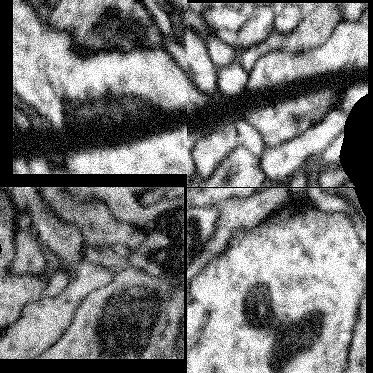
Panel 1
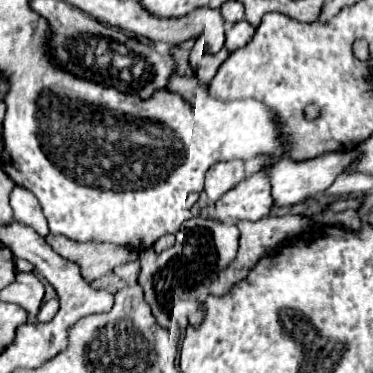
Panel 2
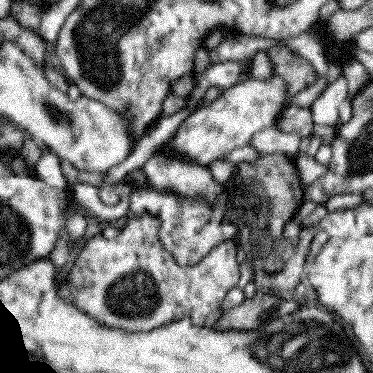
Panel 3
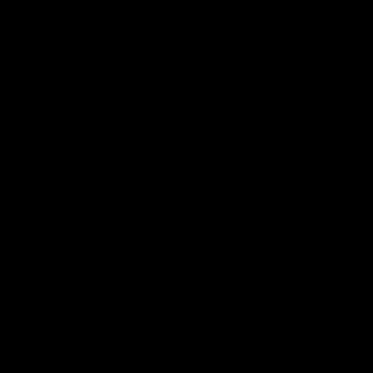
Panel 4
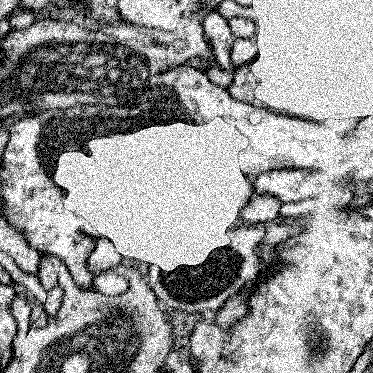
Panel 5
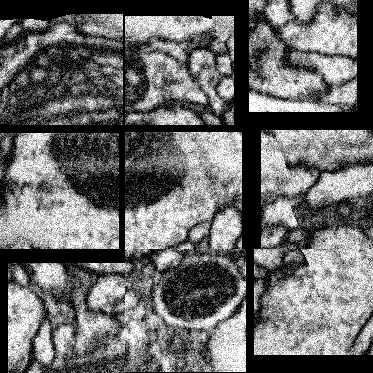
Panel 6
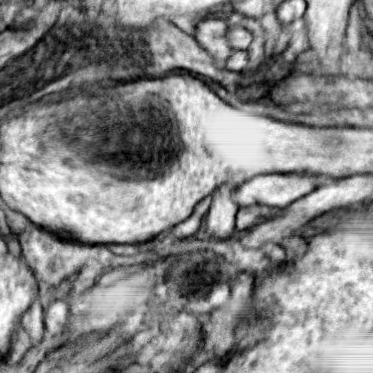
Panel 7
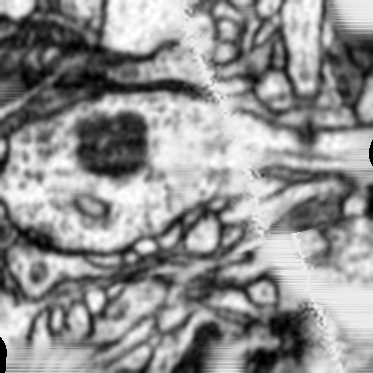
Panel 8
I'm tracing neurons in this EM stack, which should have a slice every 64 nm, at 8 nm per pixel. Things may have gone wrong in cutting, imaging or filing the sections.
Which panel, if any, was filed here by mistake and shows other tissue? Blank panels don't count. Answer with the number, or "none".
3

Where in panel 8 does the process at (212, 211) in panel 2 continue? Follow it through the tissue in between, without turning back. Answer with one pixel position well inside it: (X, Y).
(232, 235)

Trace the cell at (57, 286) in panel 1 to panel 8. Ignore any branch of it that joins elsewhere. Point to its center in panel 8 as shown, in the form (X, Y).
(78, 320)

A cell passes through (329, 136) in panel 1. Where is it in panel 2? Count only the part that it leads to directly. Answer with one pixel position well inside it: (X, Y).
(297, 181)

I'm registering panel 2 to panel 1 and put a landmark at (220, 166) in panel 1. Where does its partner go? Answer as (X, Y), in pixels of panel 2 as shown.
(227, 187)

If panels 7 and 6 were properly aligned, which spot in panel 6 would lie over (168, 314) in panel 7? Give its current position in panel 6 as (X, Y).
(167, 332)

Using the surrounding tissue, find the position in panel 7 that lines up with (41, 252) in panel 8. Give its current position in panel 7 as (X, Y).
(58, 245)

